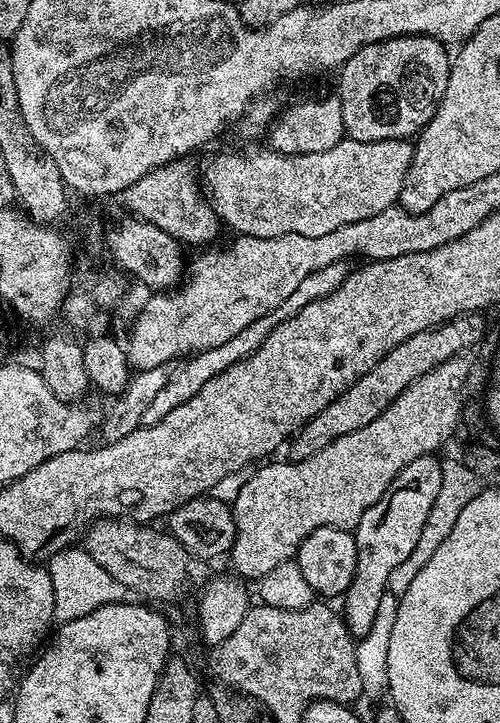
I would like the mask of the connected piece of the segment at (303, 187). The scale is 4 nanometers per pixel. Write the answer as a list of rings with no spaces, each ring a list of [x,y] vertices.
[[[347,138],[340,140],[338,146],[330,146],[330,150],[297,156],[287,156],[272,151],[271,147],[263,147],[248,148],[244,153],[220,152],[205,166],[204,172],[202,168],[206,196],[220,217],[221,225],[225,229],[233,228],[233,233],[242,236],[278,238],[282,234],[330,234],[330,230],[338,230],[338,226],[382,214],[382,210],[393,207],[400,199],[413,149],[408,140],[358,142]]]

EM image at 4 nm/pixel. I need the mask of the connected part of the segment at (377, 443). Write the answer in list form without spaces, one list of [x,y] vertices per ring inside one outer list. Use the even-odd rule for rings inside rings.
[[[459,354],[442,362],[426,374],[422,374],[413,384],[406,386],[392,405],[370,426],[362,426],[362,430],[354,430],[354,434],[346,434],[326,450],[318,450],[305,460],[283,462],[284,464],[268,464],[265,468],[257,467],[252,477],[244,480],[235,500],[230,504],[232,517],[236,523],[236,537],[232,543],[230,559],[231,571],[237,577],[248,582],[258,582],[274,566],[292,560],[295,557],[300,541],[305,540],[311,532],[319,528],[355,529],[356,524],[386,494],[390,482],[403,468],[410,466],[414,458],[431,456],[439,453],[439,448],[452,436],[452,431],[461,423],[462,402],[460,395],[464,392],[464,383],[468,380],[468,356]]]

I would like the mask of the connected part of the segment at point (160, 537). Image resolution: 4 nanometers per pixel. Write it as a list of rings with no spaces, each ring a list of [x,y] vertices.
[[[101,518],[83,533],[82,547],[90,554],[90,558],[94,558],[94,562],[98,562],[98,566],[102,566],[102,570],[106,570],[106,574],[110,574],[110,578],[126,586],[129,593],[136,595],[137,592],[140,595],[137,597],[148,602],[155,602],[157,605],[172,604],[184,591],[188,592],[196,587],[199,589],[209,579],[209,565],[199,560],[197,556],[191,556],[167,531],[155,532],[154,529],[155,527],[134,524],[123,518]]]

